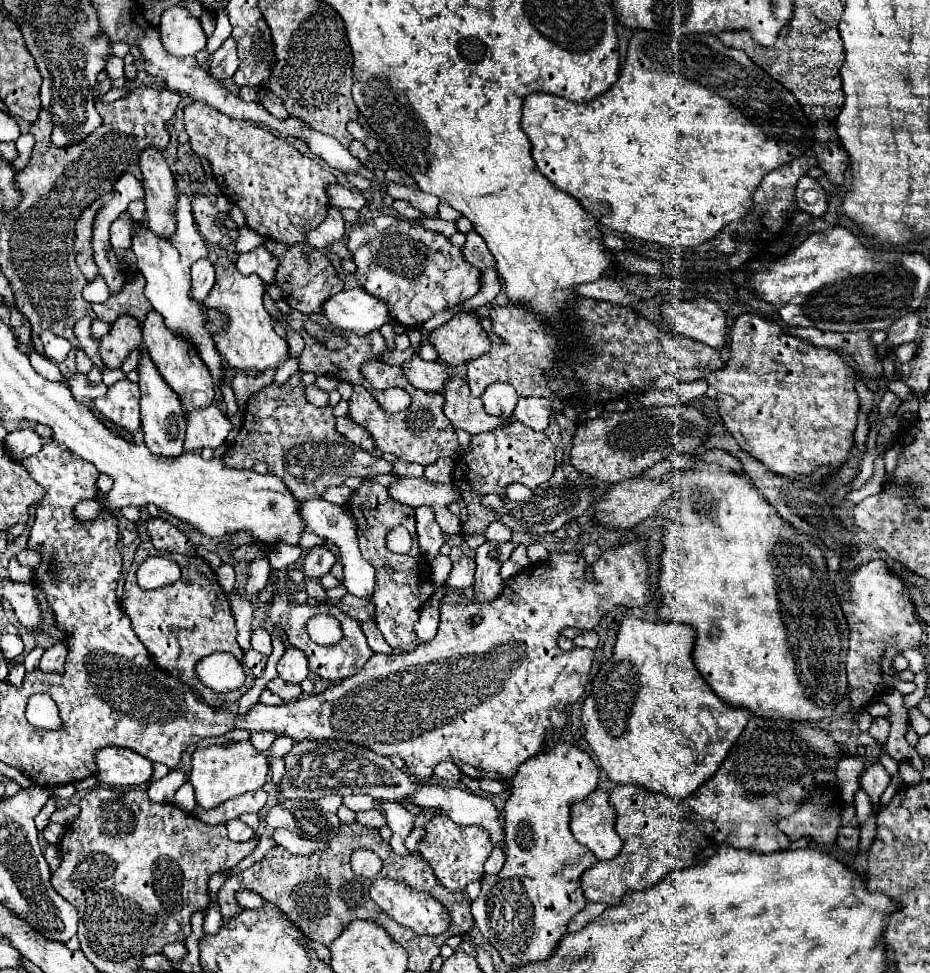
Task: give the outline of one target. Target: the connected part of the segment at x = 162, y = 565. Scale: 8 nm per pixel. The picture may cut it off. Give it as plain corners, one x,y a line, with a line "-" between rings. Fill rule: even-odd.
163,556
147,558
137,570
137,583
145,590
153,590
175,583
181,577
181,569
175,561

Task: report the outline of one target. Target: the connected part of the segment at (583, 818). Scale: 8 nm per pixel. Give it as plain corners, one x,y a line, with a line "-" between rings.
597,789
585,801
571,807
571,833
581,845
589,847
597,859
613,859
621,851
621,839
615,833
615,811
607,801
605,791

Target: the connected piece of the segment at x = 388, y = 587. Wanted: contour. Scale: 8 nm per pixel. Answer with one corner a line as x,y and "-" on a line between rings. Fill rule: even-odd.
363,479
361,487
353,491
349,509
357,519
357,531
359,531
359,549
363,559
367,559
375,571
377,571
377,589
373,593
375,603
375,623
379,631
383,633
385,641
397,649
407,647
417,641
417,635
413,631
415,621
419,619
421,607
427,603
427,599
433,593
433,581
429,577
429,567
425,561
421,561
421,551
417,541
413,541
413,547
407,555
393,555
385,547
385,533
397,525
403,525
409,529
411,537
415,539
415,509
391,499
389,489
379,485
373,479

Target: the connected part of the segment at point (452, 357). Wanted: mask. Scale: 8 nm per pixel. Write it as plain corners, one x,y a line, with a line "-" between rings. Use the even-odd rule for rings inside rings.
459,311
455,317
429,333
429,341
445,365
457,367
485,355
491,349
489,335
475,311

